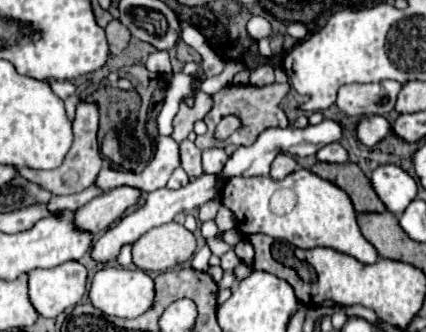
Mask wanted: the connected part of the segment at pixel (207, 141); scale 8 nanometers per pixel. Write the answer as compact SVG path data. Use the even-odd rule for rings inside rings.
M272 83L272 85L264 85L264 87L254 87L254 85L228 85L224 89L220 89L218 93L212 95L214 107L208 111L208 115L204 117L208 131L202 137L196 137L196 145L200 149L210 149L210 147L226 147L228 143L236 143L236 145L252 145L258 139L258 133L262 133L264 129L270 127L280 127L286 129L290 123L284 115L284 111L278 107L278 103L282 101L282 97L288 93L290 85L288 83ZM234 115L242 121L242 125L224 141L214 139L214 131L218 127L218 123L222 121L222 117Z

